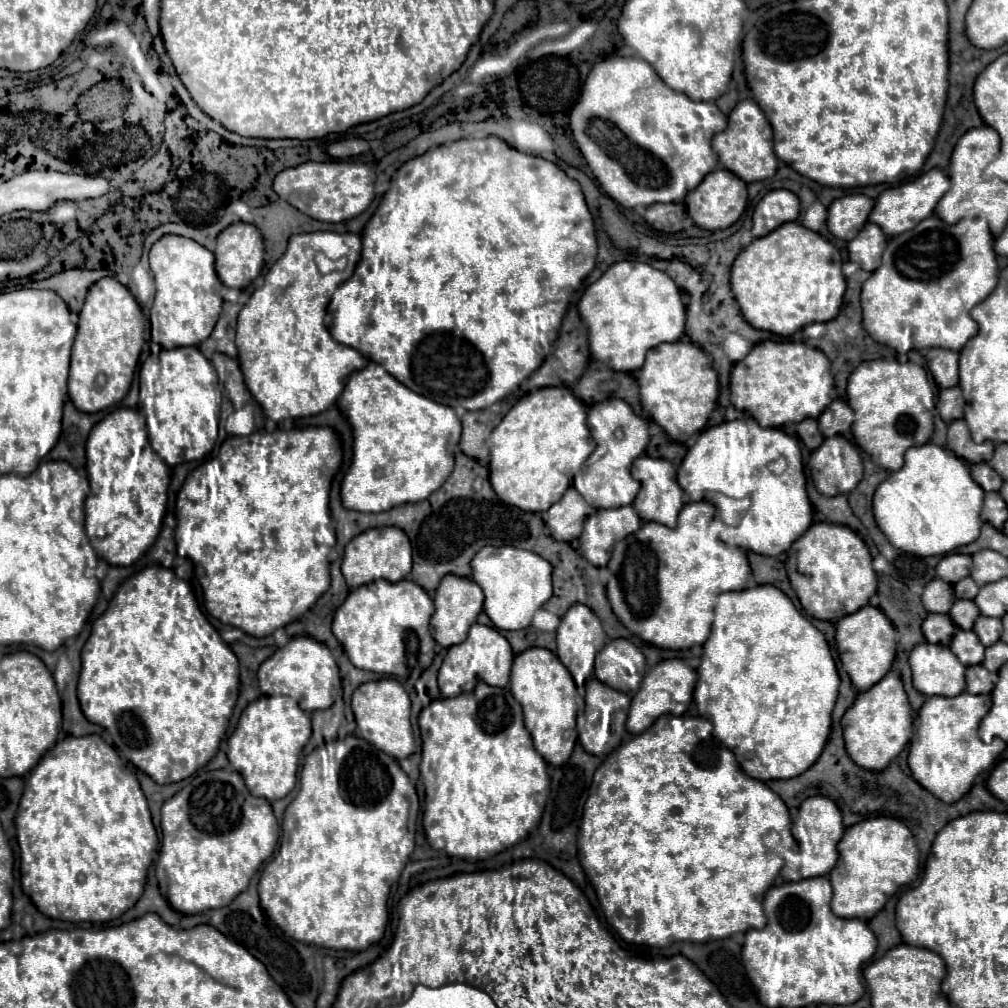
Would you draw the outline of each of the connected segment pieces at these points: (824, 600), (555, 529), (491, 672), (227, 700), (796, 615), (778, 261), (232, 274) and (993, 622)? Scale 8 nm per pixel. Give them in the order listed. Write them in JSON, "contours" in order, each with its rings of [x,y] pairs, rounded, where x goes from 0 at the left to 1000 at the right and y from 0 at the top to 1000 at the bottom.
{"contours":[[[[809,518],[787,538],[779,563],[799,607],[820,617],[830,617],[838,609],[846,609],[854,601],[860,601],[870,585],[870,571],[858,538],[844,524],[824,518]]],[[[566,482],[566,484],[564,484],[564,486],[561,488],[561,490],[559,490],[559,494],[557,494],[555,498],[551,498],[551,500],[549,500],[549,502],[547,502],[547,504],[545,504],[543,508],[541,508],[541,520],[545,522],[545,530],[547,530],[547,532],[549,532],[551,536],[559,536],[559,538],[566,538],[566,536],[574,534],[574,530],[576,530],[576,526],[578,526],[578,516],[580,516],[580,514],[584,514],[584,512],[588,512],[588,510],[592,508],[592,506],[608,506],[608,505],[607,504],[591,505],[584,502],[584,500],[582,500],[582,498],[580,498],[580,496],[576,494],[576,490],[574,490],[574,488],[572,488],[572,486],[570,486],[568,482]]],[[[469,619],[465,623],[465,631],[461,637],[451,639],[443,645],[443,651],[439,653],[439,659],[436,663],[436,683],[439,690],[453,690],[459,687],[469,687],[471,673],[477,673],[485,681],[503,681],[505,667],[509,659],[509,643],[503,637],[503,633],[487,621]]],[[[148,562],[142,567],[126,573],[118,581],[118,585],[112,591],[112,595],[110,595],[108,603],[104,605],[104,609],[94,615],[92,627],[90,627],[88,635],[84,637],[84,641],[82,641],[80,655],[82,655],[82,663],[80,663],[80,671],[78,671],[76,688],[78,688],[78,698],[80,698],[82,708],[86,710],[88,716],[94,716],[94,718],[102,720],[110,728],[114,742],[128,756],[132,756],[138,764],[148,768],[156,778],[170,778],[170,776],[184,774],[186,770],[189,770],[191,766],[201,762],[213,750],[213,746],[217,744],[217,736],[219,736],[219,732],[225,726],[225,718],[227,718],[231,700],[235,696],[235,688],[237,688],[237,657],[235,657],[235,651],[231,649],[231,645],[227,643],[227,639],[219,635],[217,627],[207,619],[207,615],[197,605],[188,580],[182,575],[178,575],[172,565],[162,563],[162,562]]],[[[769,581],[717,587],[711,593],[705,631],[697,639],[689,698],[707,718],[707,730],[729,746],[737,766],[749,774],[781,774],[803,764],[814,750],[824,724],[824,706],[834,673],[818,631]]],[[[781,220],[761,234],[749,236],[725,264],[725,288],[739,317],[747,325],[773,333],[785,333],[805,319],[826,317],[832,312],[838,286],[832,248],[793,220]]],[[[233,220],[225,224],[217,234],[215,234],[215,246],[213,246],[213,266],[219,276],[219,280],[227,286],[243,286],[247,284],[259,270],[261,264],[261,234],[251,222],[243,220]]],[[[971,611],[967,621],[965,621],[965,627],[971,631],[975,641],[983,641],[985,637],[989,637],[991,631],[993,631],[993,625],[995,625],[993,615],[981,613],[981,611]]]]}

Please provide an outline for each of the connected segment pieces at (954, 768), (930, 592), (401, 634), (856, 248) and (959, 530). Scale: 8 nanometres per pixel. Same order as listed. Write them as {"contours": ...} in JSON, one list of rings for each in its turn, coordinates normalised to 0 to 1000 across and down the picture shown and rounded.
{"contours":[[[[953,687],[945,692],[924,690],[918,694],[910,708],[912,716],[908,718],[908,732],[902,740],[900,760],[904,762],[906,772],[918,784],[922,784],[938,798],[953,794],[965,782],[967,772],[979,766],[999,740],[993,732],[987,732],[983,738],[977,738],[969,730],[971,716],[981,706],[981,702],[983,702],[981,688]]],[[[926,573],[920,581],[918,587],[914,591],[916,601],[920,603],[920,607],[941,607],[941,601],[945,601],[947,597],[947,589],[945,589],[945,581],[936,577],[934,573]]],[[[374,575],[366,581],[356,581],[346,587],[344,595],[332,607],[330,629],[340,639],[346,655],[354,663],[376,667],[376,669],[390,669],[398,673],[406,673],[410,669],[414,673],[420,665],[428,661],[432,651],[432,635],[426,627],[428,609],[430,609],[430,595],[410,575],[396,575],[396,577]]],[[[860,220],[854,232],[850,232],[850,236],[842,240],[842,256],[850,260],[856,268],[866,270],[870,268],[870,264],[874,264],[874,252],[878,242],[880,242],[880,236],[876,228],[870,222]]],[[[906,442],[898,448],[894,466],[884,468],[866,492],[868,518],[880,536],[908,552],[941,550],[951,542],[963,540],[973,524],[973,502],[977,486],[965,478],[961,462],[934,442]]]]}

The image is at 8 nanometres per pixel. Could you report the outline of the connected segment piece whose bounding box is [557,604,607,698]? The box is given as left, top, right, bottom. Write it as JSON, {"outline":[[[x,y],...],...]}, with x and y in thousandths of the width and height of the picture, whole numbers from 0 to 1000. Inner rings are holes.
{"outline":[[[568,599],[561,611],[557,613],[555,619],[555,655],[561,659],[561,663],[568,669],[568,675],[572,682],[573,688],[580,692],[581,676],[586,672],[589,665],[590,652],[592,647],[600,641],[602,637],[602,629],[596,621],[596,615],[592,613],[592,609],[582,603],[580,599]]]}

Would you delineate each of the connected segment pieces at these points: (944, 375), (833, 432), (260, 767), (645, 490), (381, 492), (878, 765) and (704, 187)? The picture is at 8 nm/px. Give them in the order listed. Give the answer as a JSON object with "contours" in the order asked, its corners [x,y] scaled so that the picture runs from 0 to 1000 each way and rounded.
{"contours":[[[[924,345],[918,351],[920,363],[934,385],[947,383],[951,379],[951,351],[938,345]]],[[[832,395],[826,397],[813,413],[813,423],[818,435],[830,433],[830,431],[842,433],[844,421],[846,421],[846,407],[838,397],[832,397]]],[[[259,690],[259,692],[255,692],[255,694],[251,694],[241,706],[239,706],[239,712],[237,712],[237,716],[235,716],[235,720],[233,720],[233,724],[231,724],[231,728],[227,730],[227,738],[225,740],[225,746],[222,744],[218,744],[222,746],[226,752],[226,761],[229,764],[235,764],[239,770],[241,770],[241,774],[243,774],[243,780],[245,780],[245,784],[249,786],[249,788],[255,788],[255,790],[259,790],[259,792],[263,792],[263,794],[267,794],[267,796],[271,796],[271,794],[277,794],[277,792],[281,792],[281,790],[285,790],[289,784],[291,784],[291,780],[293,780],[293,774],[295,774],[295,762],[297,762],[297,750],[299,750],[299,744],[301,744],[301,740],[303,740],[303,736],[307,734],[307,730],[309,730],[309,712],[307,712],[307,708],[303,708],[299,702],[297,702],[297,698],[295,698],[295,694],[293,692],[289,692],[289,690]]],[[[636,452],[632,454],[632,458],[628,458],[628,466],[626,466],[628,474],[632,474],[636,478],[636,486],[628,498],[628,504],[632,506],[632,510],[636,512],[636,516],[640,518],[656,518],[660,522],[670,522],[672,518],[672,510],[678,502],[678,486],[672,482],[672,468],[668,464],[666,458],[658,456],[658,454],[644,454],[644,452]]],[[[366,359],[360,367],[348,371],[336,395],[336,403],[344,409],[344,415],[352,429],[350,458],[338,480],[338,494],[342,504],[356,508],[382,508],[396,500],[416,498],[432,488],[447,470],[451,460],[449,452],[457,433],[457,417],[453,415],[451,407],[412,391],[410,387],[394,379],[378,361]]],[[[884,665],[840,702],[834,712],[838,742],[848,758],[860,764],[878,764],[878,760],[900,740],[906,730],[906,704],[896,685],[894,673]]],[[[713,167],[703,171],[697,181],[682,192],[680,196],[682,202],[682,210],[684,214],[689,218],[691,224],[699,226],[699,228],[711,228],[711,226],[721,226],[725,222],[729,222],[733,218],[733,214],[739,208],[741,202],[741,183],[735,181],[735,177],[731,177],[727,171]]]]}

